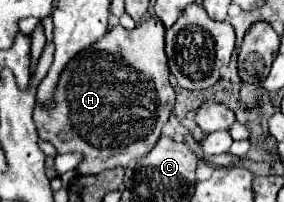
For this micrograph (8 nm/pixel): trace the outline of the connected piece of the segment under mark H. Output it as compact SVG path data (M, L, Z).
M148 19L132 31L116 25L64 67L52 109L36 103L34 123L38 135L50 141L58 153L82 153L84 159L76 167L80 175L128 167L132 159L146 155L156 145L170 117L174 89L168 77L160 19Z

